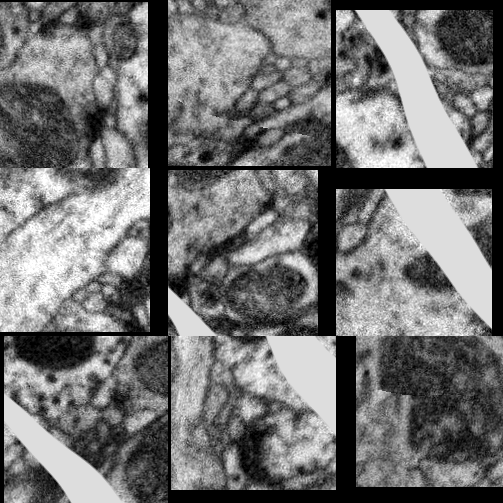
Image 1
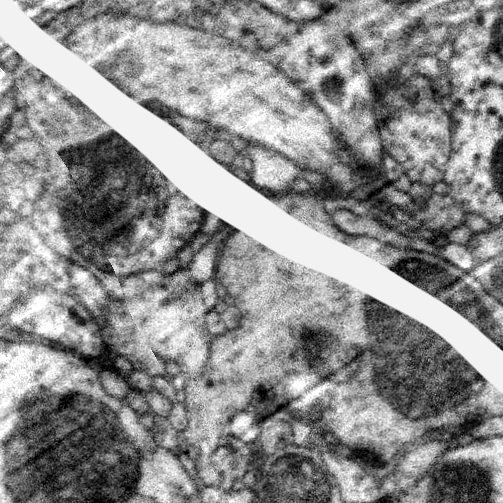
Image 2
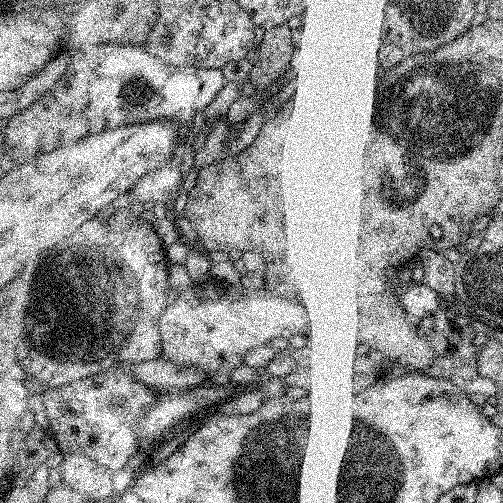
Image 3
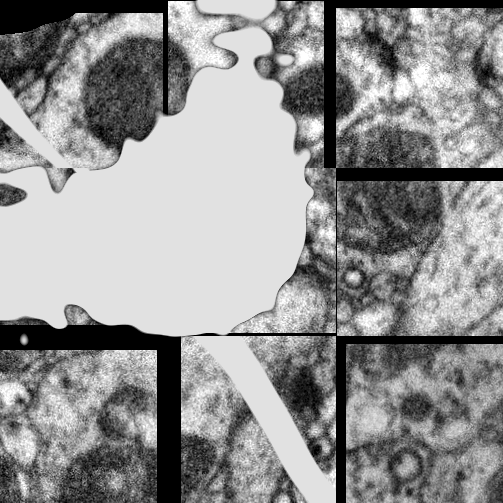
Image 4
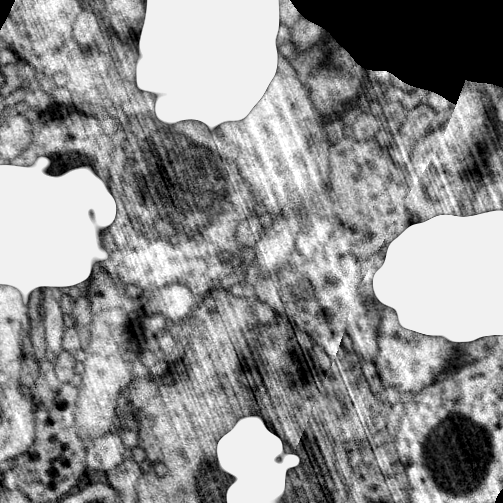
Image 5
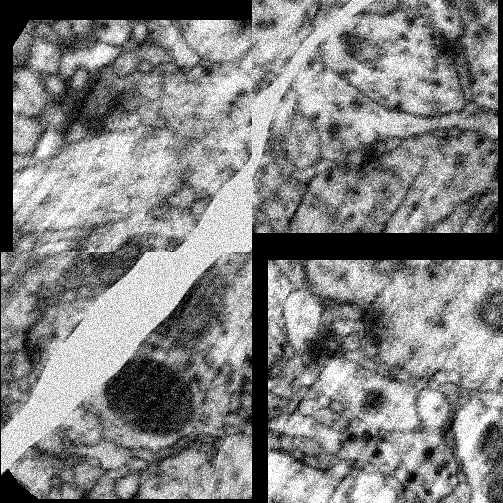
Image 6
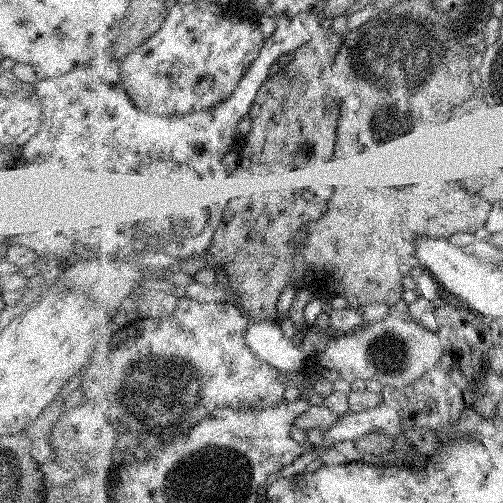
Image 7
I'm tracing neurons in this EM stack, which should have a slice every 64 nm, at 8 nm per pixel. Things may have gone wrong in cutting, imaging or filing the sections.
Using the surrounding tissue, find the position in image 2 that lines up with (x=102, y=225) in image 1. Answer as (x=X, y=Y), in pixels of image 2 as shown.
(x=307, y=146)

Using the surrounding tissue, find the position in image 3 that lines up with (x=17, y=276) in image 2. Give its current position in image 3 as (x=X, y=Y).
(x=93, y=429)

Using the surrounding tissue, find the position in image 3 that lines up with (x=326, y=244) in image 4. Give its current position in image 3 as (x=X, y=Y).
(x=155, y=260)

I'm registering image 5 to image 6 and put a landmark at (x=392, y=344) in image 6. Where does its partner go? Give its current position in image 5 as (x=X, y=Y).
(x=159, y=397)

